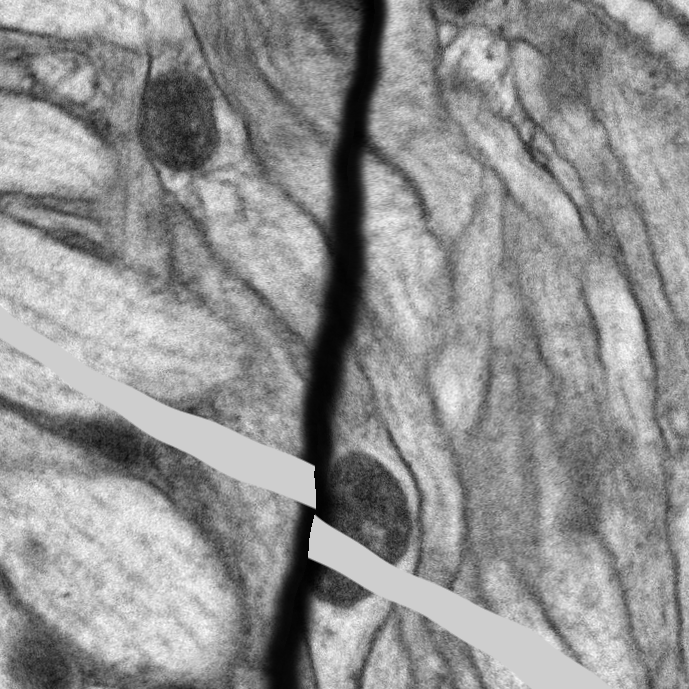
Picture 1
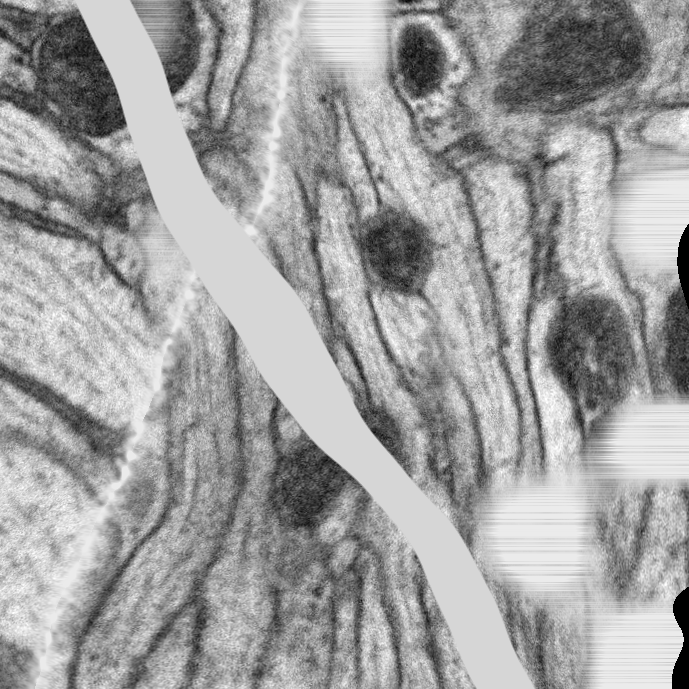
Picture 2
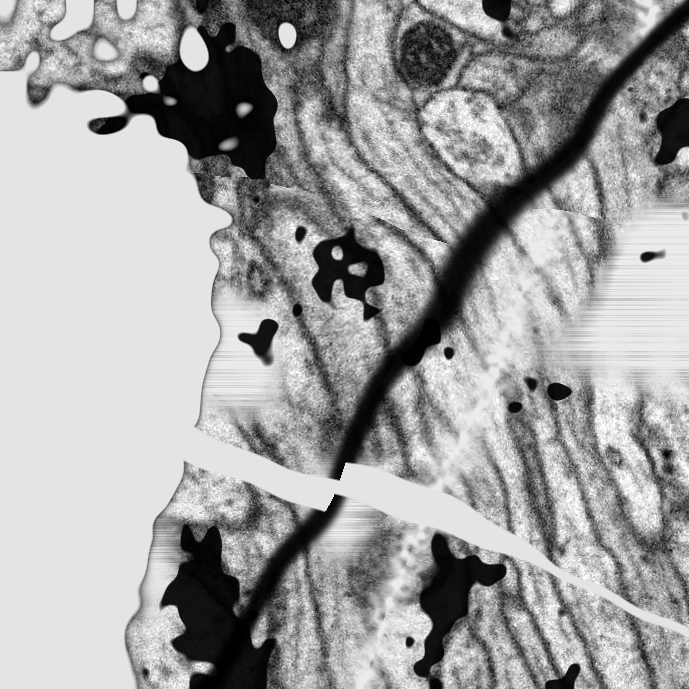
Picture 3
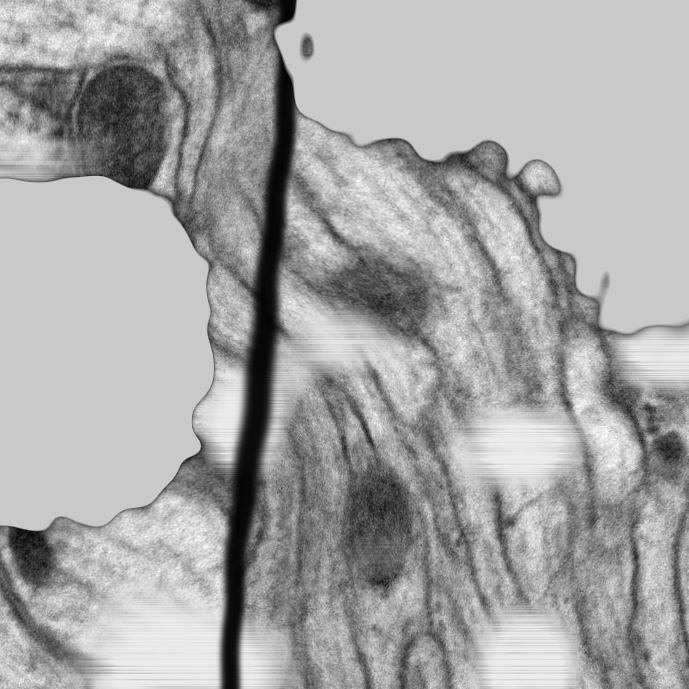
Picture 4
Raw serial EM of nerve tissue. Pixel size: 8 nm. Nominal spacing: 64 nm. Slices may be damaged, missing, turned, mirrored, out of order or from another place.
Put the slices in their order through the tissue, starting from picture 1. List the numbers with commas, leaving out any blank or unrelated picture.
1, 3, 4, 2

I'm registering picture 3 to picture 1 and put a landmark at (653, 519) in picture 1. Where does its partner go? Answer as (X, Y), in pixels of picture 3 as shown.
(651, 536)

